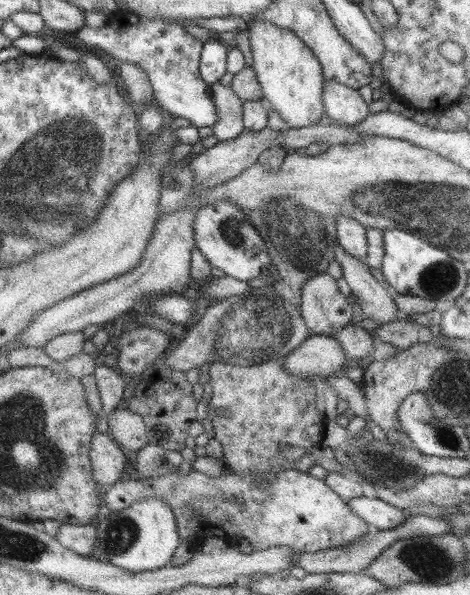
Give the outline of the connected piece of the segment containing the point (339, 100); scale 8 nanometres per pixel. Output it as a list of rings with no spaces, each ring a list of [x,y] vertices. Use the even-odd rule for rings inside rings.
[[[327,80],[321,92],[324,114],[339,125],[359,124],[369,114],[367,103],[364,103],[357,90],[347,85]]]

